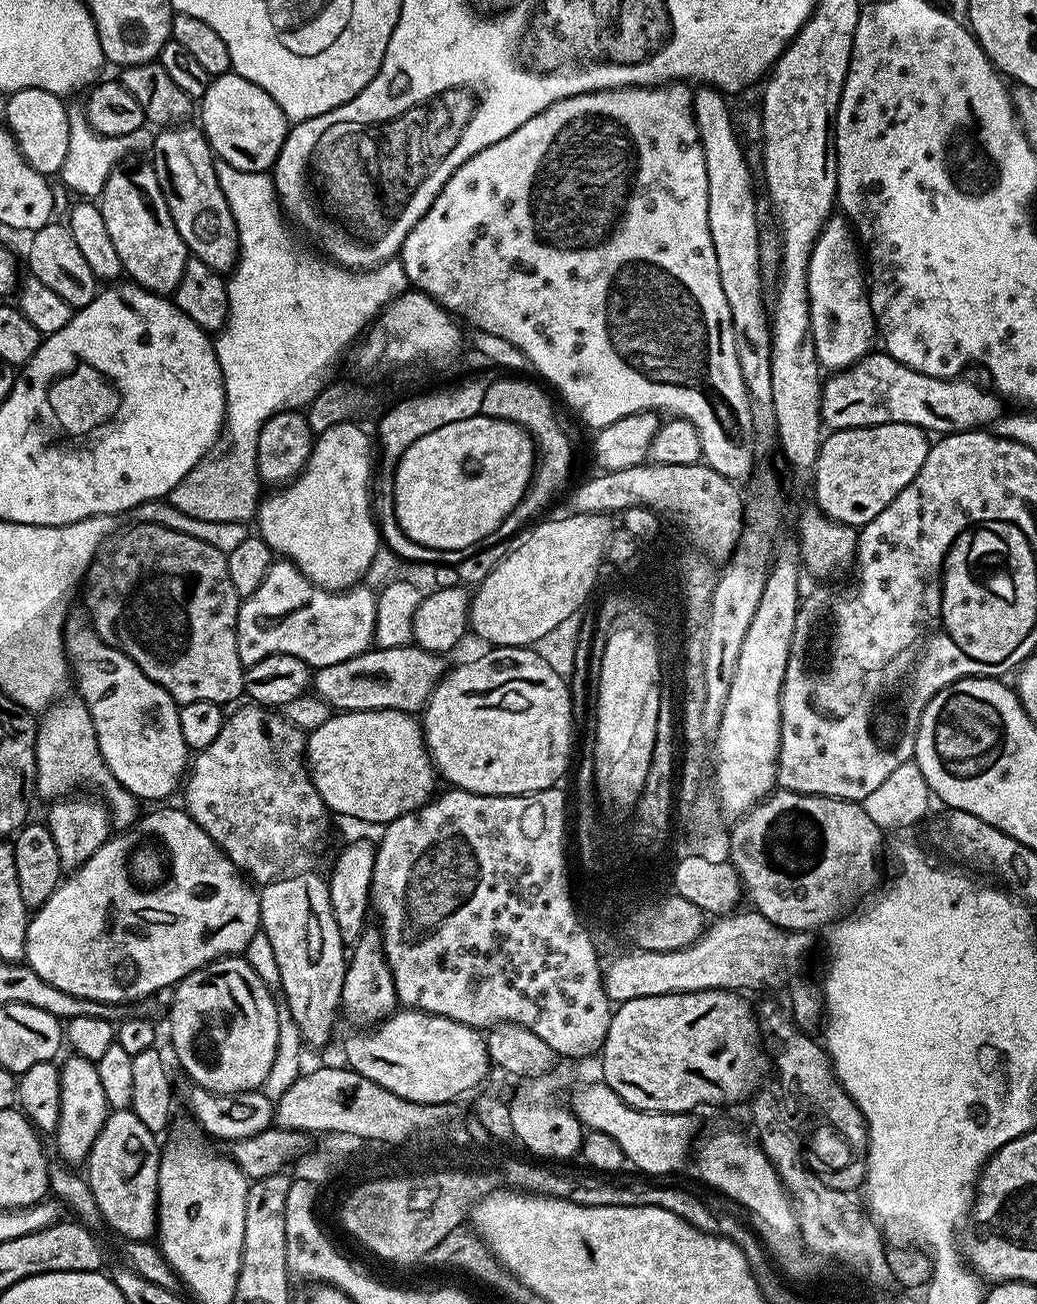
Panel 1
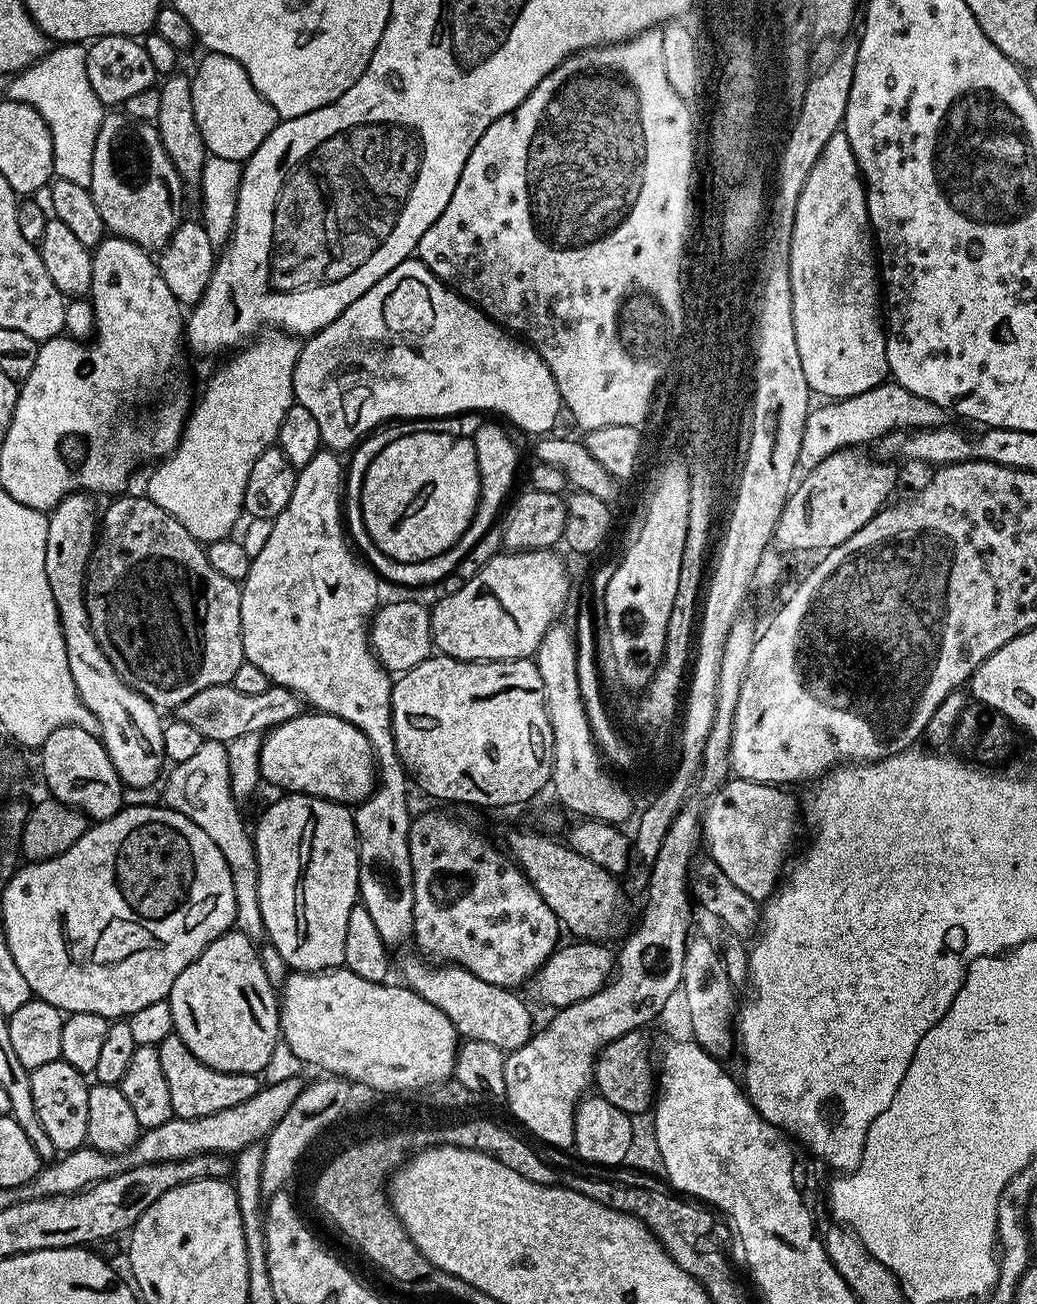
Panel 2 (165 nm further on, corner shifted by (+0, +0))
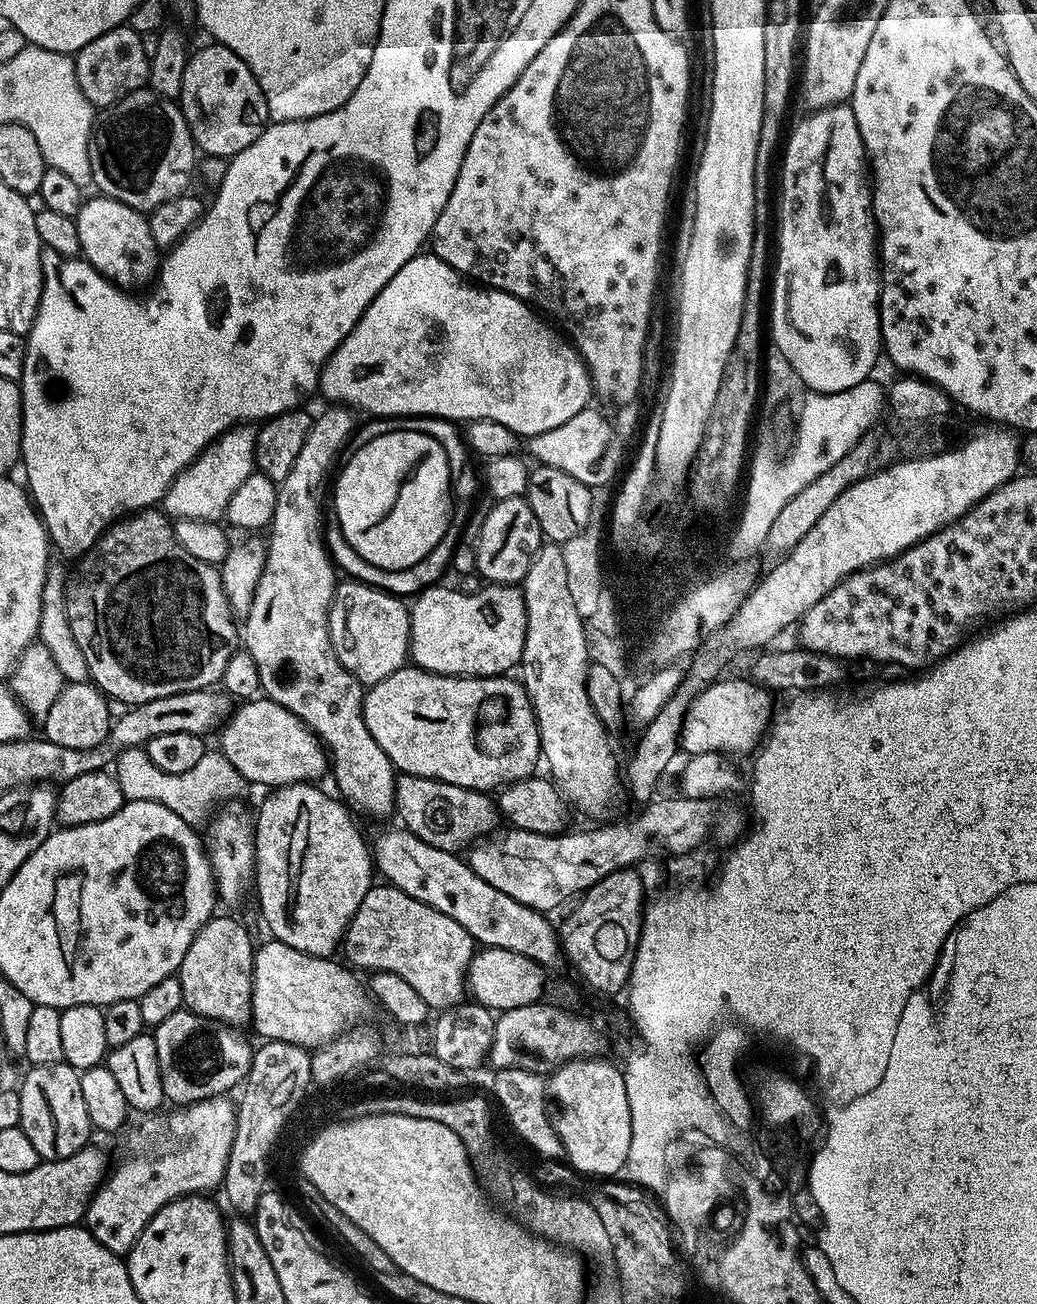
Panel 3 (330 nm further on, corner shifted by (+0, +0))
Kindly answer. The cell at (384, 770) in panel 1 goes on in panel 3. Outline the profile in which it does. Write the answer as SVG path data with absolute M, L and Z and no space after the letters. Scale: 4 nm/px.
M267 698L241 703L219 729L219 736L218 751L230 758L230 766L249 785L265 784L265 789L275 790L285 784L316 782L330 768L330 757L320 739L294 713Z

